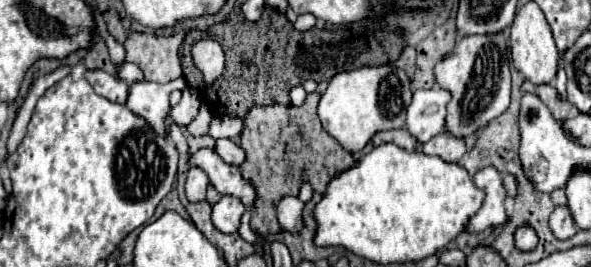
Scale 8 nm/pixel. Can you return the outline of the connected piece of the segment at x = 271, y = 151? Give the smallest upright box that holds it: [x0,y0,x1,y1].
[237,92,353,234]

